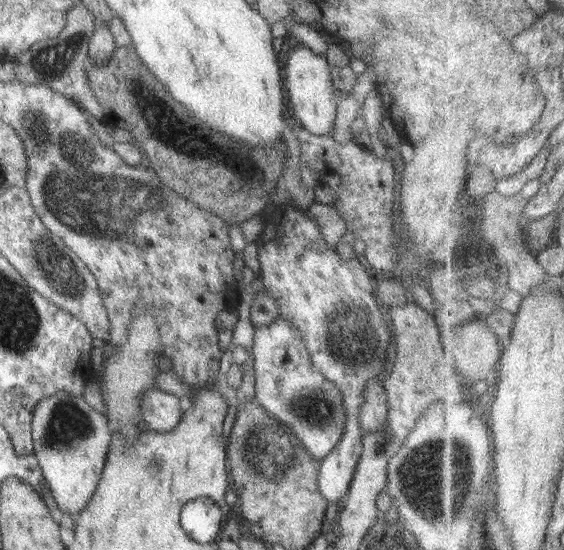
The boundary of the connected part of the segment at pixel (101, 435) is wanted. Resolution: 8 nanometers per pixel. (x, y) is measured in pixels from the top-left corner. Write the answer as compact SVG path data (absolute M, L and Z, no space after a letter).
M59 391L43 399L31 421L33 454L62 513L76 516L92 499L111 447L107 417L86 404L83 396Z

